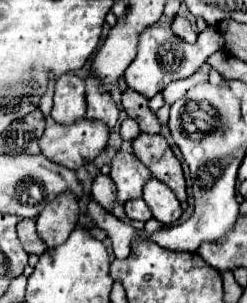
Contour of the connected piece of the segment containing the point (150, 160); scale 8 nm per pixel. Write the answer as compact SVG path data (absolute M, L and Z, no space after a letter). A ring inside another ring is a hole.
M141 132L133 140L133 152L151 170L151 174L157 180L165 182L175 192L175 196L181 202L185 202L187 196L185 196L185 178L183 178L181 164L161 134Z

